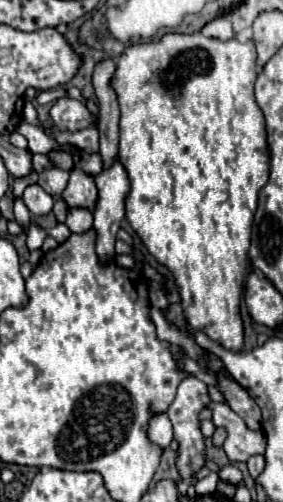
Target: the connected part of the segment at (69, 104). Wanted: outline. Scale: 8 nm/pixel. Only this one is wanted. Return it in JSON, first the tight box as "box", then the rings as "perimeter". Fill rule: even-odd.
{"box":[50,98,96,132],"perimeter":[[[60,98],[52,110],[50,116],[54,120],[54,128],[66,128],[70,132],[86,128],[90,122],[96,122],[96,118],[88,112],[84,102],[74,100],[74,98]]]}

